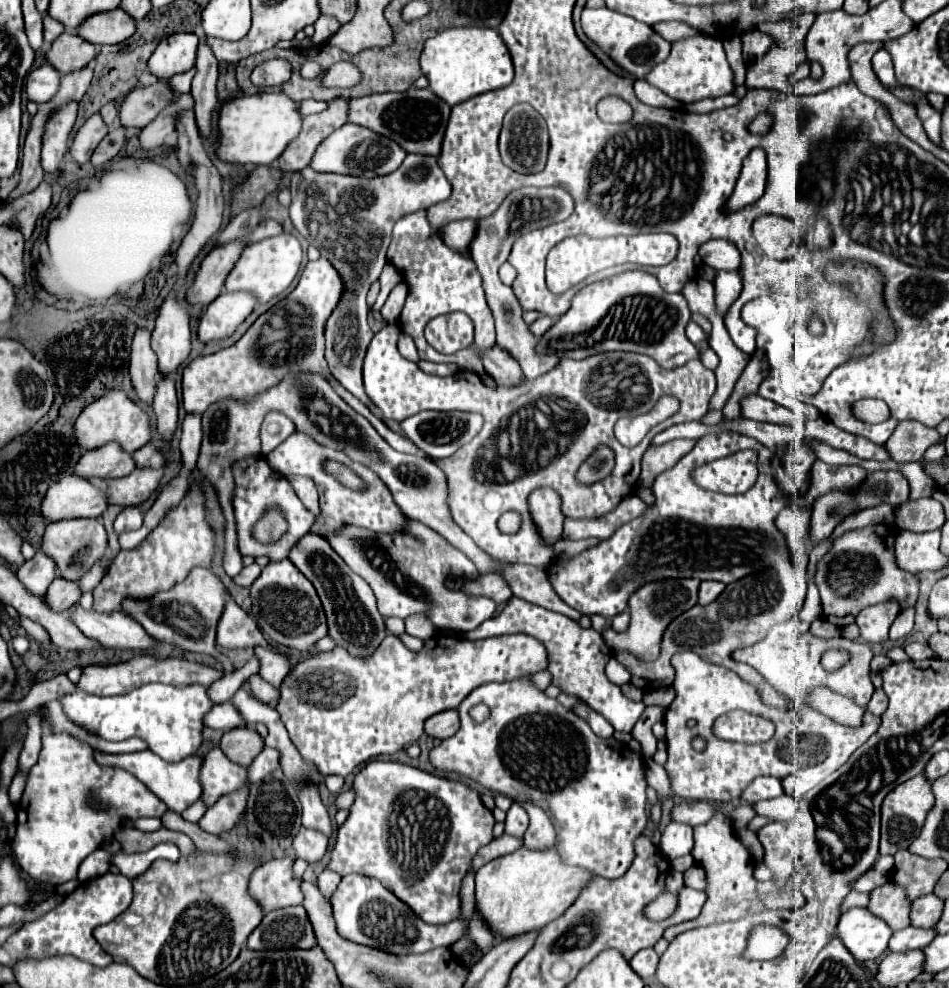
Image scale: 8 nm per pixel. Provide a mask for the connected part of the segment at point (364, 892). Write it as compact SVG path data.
M349 875L343 877L335 893L331 895L333 917L341 937L377 947L393 955L421 955L437 947L451 947L465 935L465 919L451 921L449 925L425 925L403 901L399 901L377 879Z

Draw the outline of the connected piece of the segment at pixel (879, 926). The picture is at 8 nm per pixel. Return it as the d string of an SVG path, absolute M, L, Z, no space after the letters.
M853 907L841 915L839 939L857 961L881 957L893 935L893 929L867 907Z

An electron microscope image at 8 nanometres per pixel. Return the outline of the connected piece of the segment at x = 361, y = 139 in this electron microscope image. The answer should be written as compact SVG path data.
M345 123L341 129L337 129L329 139L325 139L319 147L317 153L311 161L311 167L317 171L325 173L341 173L341 175L359 175L359 177L377 177L377 175L387 175L399 169L403 163L407 151L399 147L395 141L389 137L383 137L367 127L355 125L355 123Z

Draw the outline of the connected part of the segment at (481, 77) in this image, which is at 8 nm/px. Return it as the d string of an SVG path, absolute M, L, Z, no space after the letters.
M451 27L425 41L421 71L433 89L449 105L457 105L473 95L501 89L513 79L513 63L507 45L497 29L489 27Z

